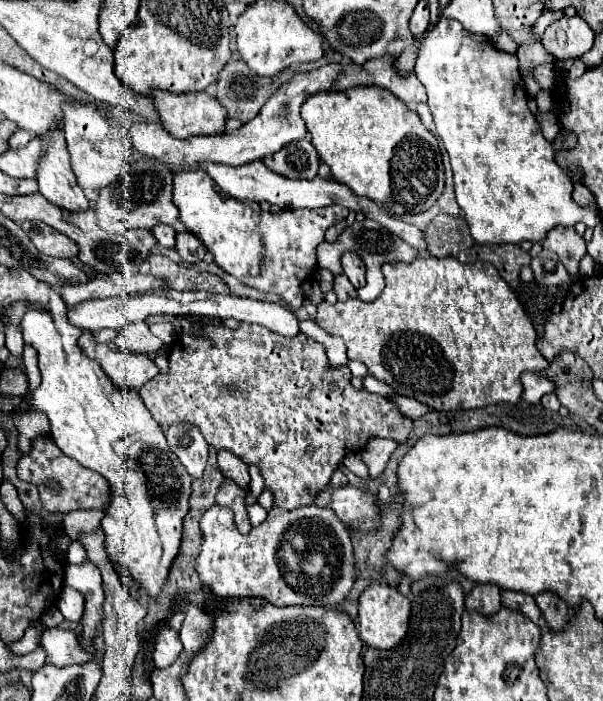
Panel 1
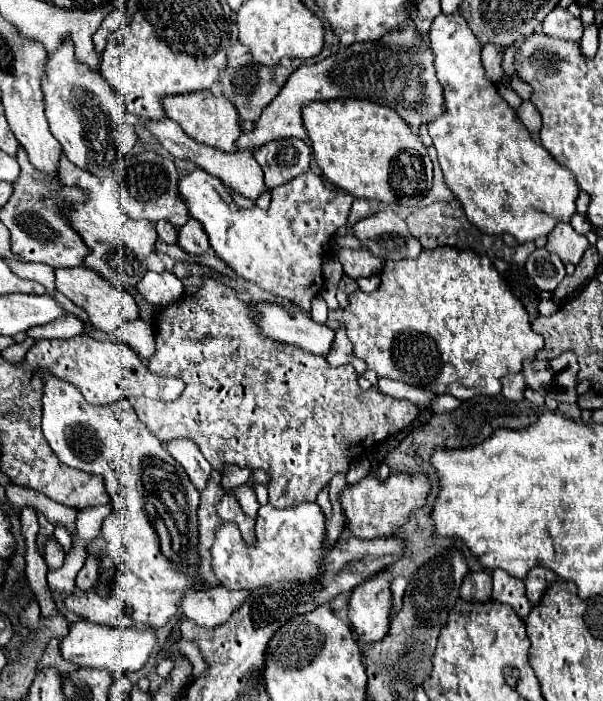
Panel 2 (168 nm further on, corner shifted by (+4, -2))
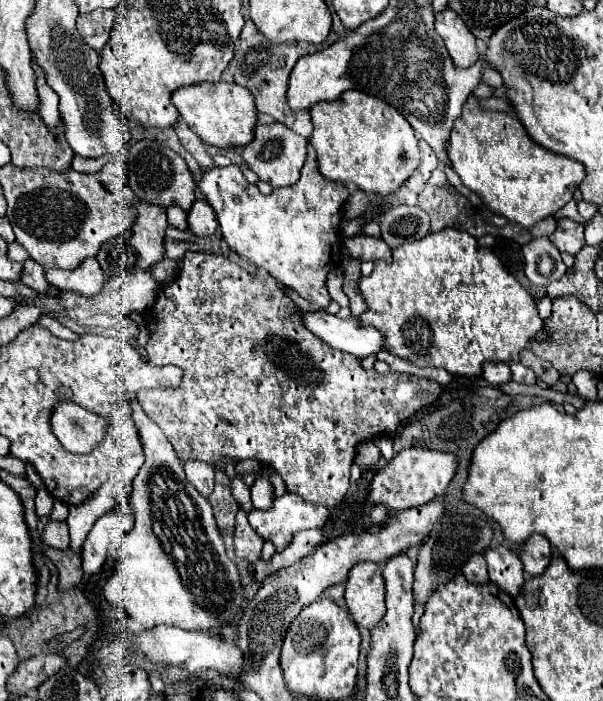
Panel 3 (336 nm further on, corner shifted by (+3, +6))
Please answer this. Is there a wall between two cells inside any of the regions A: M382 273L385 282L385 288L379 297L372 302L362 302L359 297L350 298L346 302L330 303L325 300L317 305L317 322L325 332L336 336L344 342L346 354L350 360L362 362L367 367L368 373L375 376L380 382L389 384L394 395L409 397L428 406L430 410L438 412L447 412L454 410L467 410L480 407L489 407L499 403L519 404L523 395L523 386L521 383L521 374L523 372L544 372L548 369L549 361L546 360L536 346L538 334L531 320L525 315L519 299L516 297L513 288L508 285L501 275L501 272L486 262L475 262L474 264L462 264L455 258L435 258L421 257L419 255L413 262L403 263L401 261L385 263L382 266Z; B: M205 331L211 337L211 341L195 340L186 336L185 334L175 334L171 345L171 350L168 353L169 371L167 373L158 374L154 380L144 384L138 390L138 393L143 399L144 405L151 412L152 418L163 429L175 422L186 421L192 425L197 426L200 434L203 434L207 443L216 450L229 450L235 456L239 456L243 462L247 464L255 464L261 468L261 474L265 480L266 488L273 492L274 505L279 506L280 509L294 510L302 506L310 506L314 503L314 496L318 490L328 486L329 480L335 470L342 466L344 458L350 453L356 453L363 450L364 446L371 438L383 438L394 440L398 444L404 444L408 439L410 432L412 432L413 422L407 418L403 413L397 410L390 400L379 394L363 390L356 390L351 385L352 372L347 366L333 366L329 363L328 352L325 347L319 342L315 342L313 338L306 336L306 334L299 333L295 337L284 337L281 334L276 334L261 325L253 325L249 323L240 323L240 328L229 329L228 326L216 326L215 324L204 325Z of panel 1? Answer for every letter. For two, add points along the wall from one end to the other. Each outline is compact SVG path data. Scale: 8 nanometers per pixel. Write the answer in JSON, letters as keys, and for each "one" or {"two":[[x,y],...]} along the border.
{"A":"one","B":"one"}

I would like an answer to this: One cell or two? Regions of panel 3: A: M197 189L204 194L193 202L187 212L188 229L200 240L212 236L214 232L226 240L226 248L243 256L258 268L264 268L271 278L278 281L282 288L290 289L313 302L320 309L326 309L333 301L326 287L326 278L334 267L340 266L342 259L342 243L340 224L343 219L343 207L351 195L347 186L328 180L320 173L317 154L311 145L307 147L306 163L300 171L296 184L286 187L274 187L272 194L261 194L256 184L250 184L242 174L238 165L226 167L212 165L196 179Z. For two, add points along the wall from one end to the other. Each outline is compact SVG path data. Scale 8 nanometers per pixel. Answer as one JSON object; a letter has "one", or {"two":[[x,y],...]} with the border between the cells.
{"A":{"two":[[202,198],[215,215],[218,231]]}}

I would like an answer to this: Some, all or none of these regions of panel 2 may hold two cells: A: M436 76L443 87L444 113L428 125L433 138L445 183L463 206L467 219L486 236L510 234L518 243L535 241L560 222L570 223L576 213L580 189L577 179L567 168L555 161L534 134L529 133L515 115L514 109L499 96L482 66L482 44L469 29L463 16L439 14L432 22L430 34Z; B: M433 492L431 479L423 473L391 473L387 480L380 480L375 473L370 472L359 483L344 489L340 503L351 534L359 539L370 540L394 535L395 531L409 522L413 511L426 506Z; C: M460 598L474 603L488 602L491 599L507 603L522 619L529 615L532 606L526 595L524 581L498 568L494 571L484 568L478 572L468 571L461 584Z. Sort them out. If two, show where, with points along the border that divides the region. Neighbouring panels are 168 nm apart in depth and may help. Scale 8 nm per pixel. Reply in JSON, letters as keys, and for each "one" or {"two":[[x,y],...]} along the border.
{"A":"one","B":"one","C":{"two":[[490,571],[491,585],[492,598]]}}

